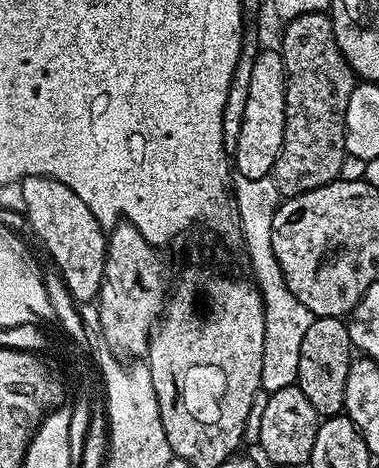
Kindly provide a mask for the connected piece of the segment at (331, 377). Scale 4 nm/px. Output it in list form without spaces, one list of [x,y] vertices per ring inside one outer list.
[[[313,317],[306,336],[302,338],[296,384],[300,386],[302,395],[310,399],[310,407],[314,407],[321,418],[338,417],[344,413],[346,375],[353,360],[354,346],[347,324],[338,317]]]

